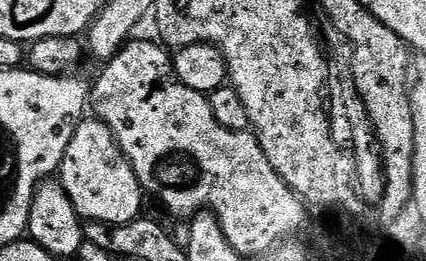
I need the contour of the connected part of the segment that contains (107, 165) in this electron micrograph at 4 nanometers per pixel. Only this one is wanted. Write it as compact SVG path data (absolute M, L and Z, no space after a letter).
M82 120L75 128L61 161L59 181L82 219L105 222L109 226L127 224L142 213L141 185L107 124L100 120L89 121Z

